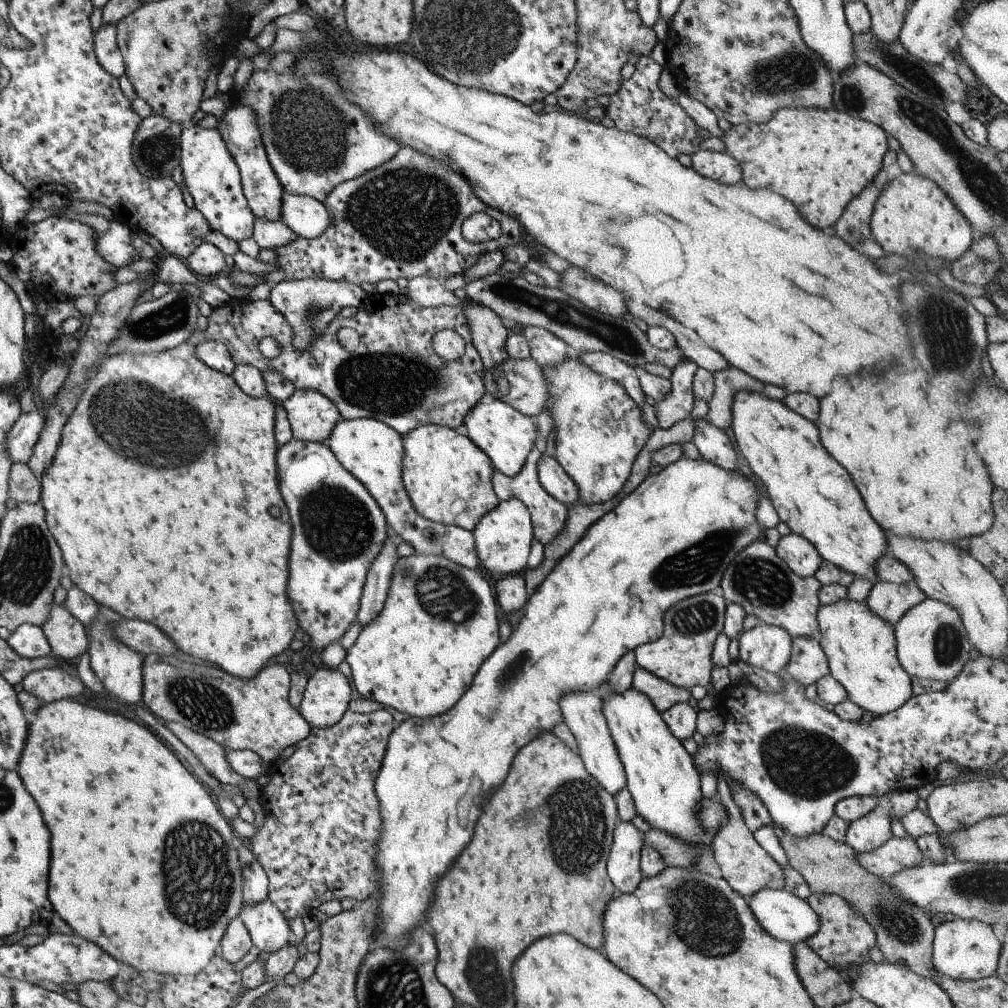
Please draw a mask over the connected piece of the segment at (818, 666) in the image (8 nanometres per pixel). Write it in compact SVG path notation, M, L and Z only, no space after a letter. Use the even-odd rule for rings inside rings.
M815 636L793 637L785 672L804 687L830 674L826 656Z

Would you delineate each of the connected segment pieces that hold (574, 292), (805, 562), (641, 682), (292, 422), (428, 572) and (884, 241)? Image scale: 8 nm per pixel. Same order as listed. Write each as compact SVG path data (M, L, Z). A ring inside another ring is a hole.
M569 265L560 272L560 291L579 301L588 309L614 318L627 314L622 294Z
M788 533L780 536L774 548L777 556L800 577L814 576L823 562L815 547L802 536Z
M636 667L632 675L632 687L645 694L657 712L663 712L675 703L685 703L690 691L656 677L647 670Z
M294 389L292 395L286 398L280 405L285 409L292 438L297 440L323 442L323 440L329 436L333 426L335 426L340 419L337 407L326 396L323 396L316 390Z
M414 553L407 557L397 557L393 563L390 574L390 583L387 594L378 615L367 623L358 633L354 644L346 647L344 656L345 662L349 665L353 684L357 693L364 699L367 699L373 707L389 706L415 718L429 718L443 714L461 698L461 694L469 688L469 682L477 672L481 663L495 650L499 644L497 639L497 618L495 618L495 597L491 594L491 588L487 580L477 571L459 566L445 557L435 555L418 555Z
M915 172L900 173L885 184L873 204L869 226L873 240L889 254L903 254L923 260L926 256L942 258L948 265L952 265L970 247L974 238L973 228L949 197L930 178Z

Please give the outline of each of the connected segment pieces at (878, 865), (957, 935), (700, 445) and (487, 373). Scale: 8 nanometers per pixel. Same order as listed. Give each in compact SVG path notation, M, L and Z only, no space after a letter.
M909 836L891 837L872 851L855 853L854 857L861 868L878 877L886 877L901 869L915 866L923 859L929 860Z
M954 919L944 921L934 928L931 962L933 970L952 979L977 980L996 975L996 964L1001 943L991 927L975 919Z
M703 417L692 421L694 433L690 441L700 457L725 470L735 471L737 456L724 430L703 421Z
M507 357L490 369L483 368L481 375L485 396L496 398L525 416L537 415L544 411L547 404L548 390L541 367L529 359L515 360Z

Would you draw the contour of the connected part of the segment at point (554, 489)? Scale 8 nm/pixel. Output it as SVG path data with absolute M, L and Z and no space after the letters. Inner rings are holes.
M553 456L545 457L537 463L536 471L539 484L551 497L566 506L579 500L578 488Z

